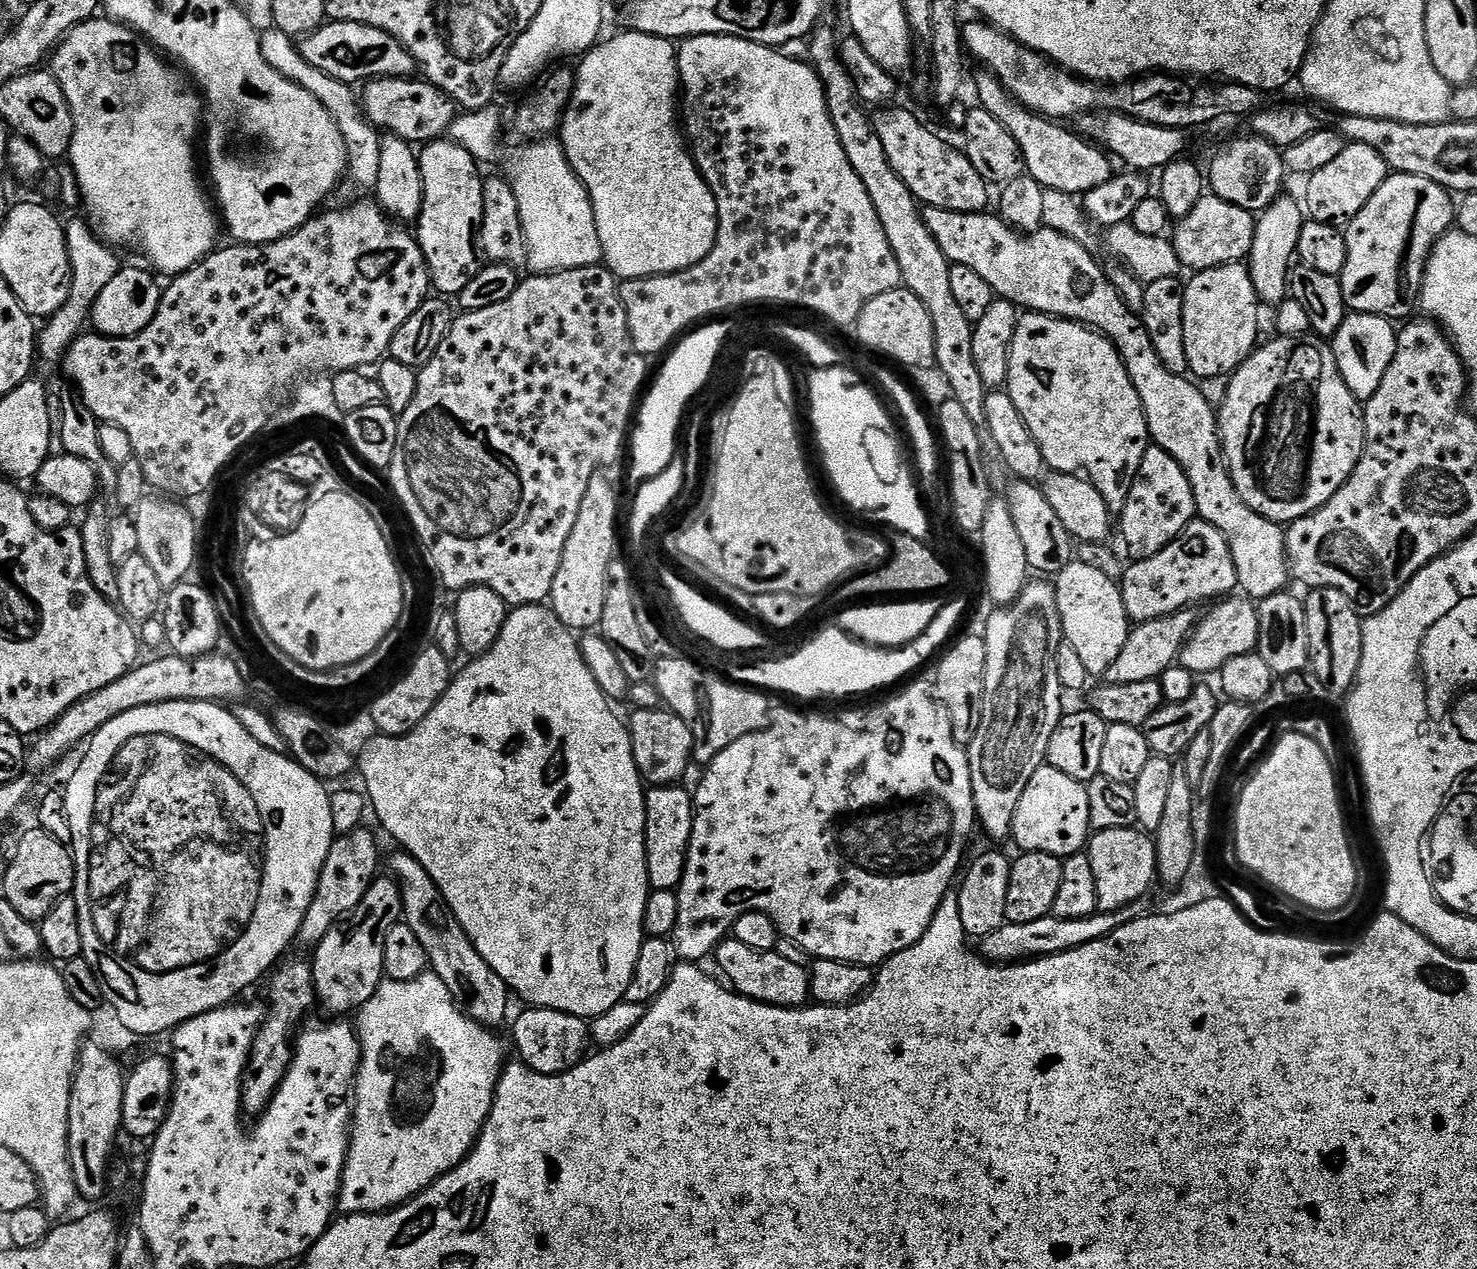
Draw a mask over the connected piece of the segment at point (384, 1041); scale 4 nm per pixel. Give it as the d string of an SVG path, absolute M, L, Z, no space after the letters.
M431 970L410 982L385 979L374 998L359 1009L359 1016L360 1068L354 1085L348 1161L338 1201L344 1214L395 1210L458 1167L488 1120L502 1071L499 1042L485 1025L464 1015L446 982Z

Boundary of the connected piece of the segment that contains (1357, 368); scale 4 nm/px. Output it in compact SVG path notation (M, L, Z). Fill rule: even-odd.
M1352 312L1345 315L1342 326L1335 336L1331 337L1330 347L1338 370L1346 382L1346 386L1354 393L1357 400L1367 402L1374 390L1382 386L1382 374L1390 370L1390 362L1396 349L1397 329L1393 321L1384 316L1375 316L1365 312Z

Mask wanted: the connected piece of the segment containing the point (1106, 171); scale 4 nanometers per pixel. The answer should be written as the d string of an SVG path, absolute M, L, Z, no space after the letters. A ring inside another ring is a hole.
M984 70L981 73L976 82L974 80L976 96L980 99L977 100L979 107L994 114L994 118L998 118L1010 138L1018 142L1020 158L1024 161L1024 172L1032 176L1044 189L1062 191L1076 198L1094 190L1094 186L1102 186L1102 182L1112 177L1113 161L1104 148L1077 135L1075 131L1067 132L1061 123L1030 111L1015 99L991 72Z

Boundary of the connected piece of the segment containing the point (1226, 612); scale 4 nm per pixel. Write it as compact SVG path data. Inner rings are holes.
M1224 598L1213 603L1208 613L1199 617L1191 636L1185 641L1178 657L1179 667L1190 670L1193 674L1200 672L1219 673L1230 658L1238 658L1238 654L1256 651L1258 642L1257 605L1251 599Z

